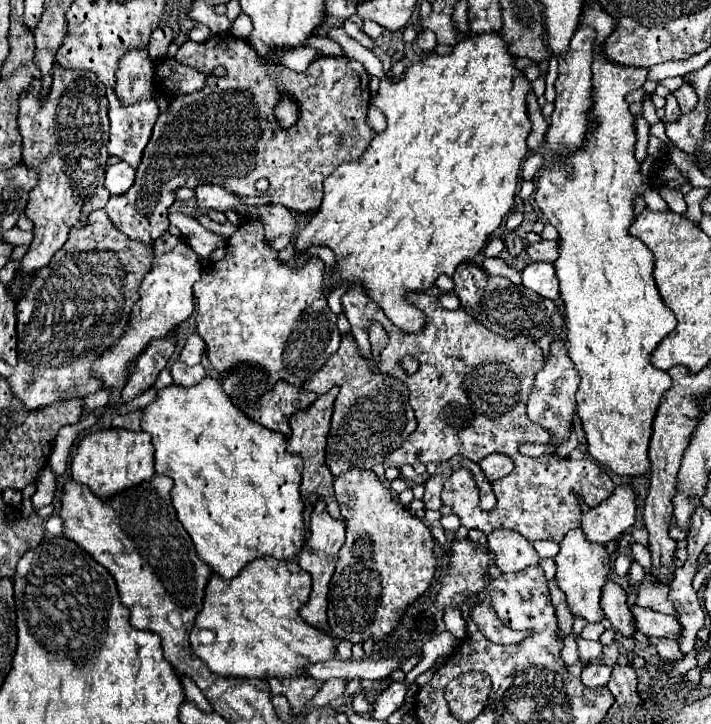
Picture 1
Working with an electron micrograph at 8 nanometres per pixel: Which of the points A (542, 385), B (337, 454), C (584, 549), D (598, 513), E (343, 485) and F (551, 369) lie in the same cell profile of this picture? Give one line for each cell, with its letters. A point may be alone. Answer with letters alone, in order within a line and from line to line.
A F
B
C
D
E

